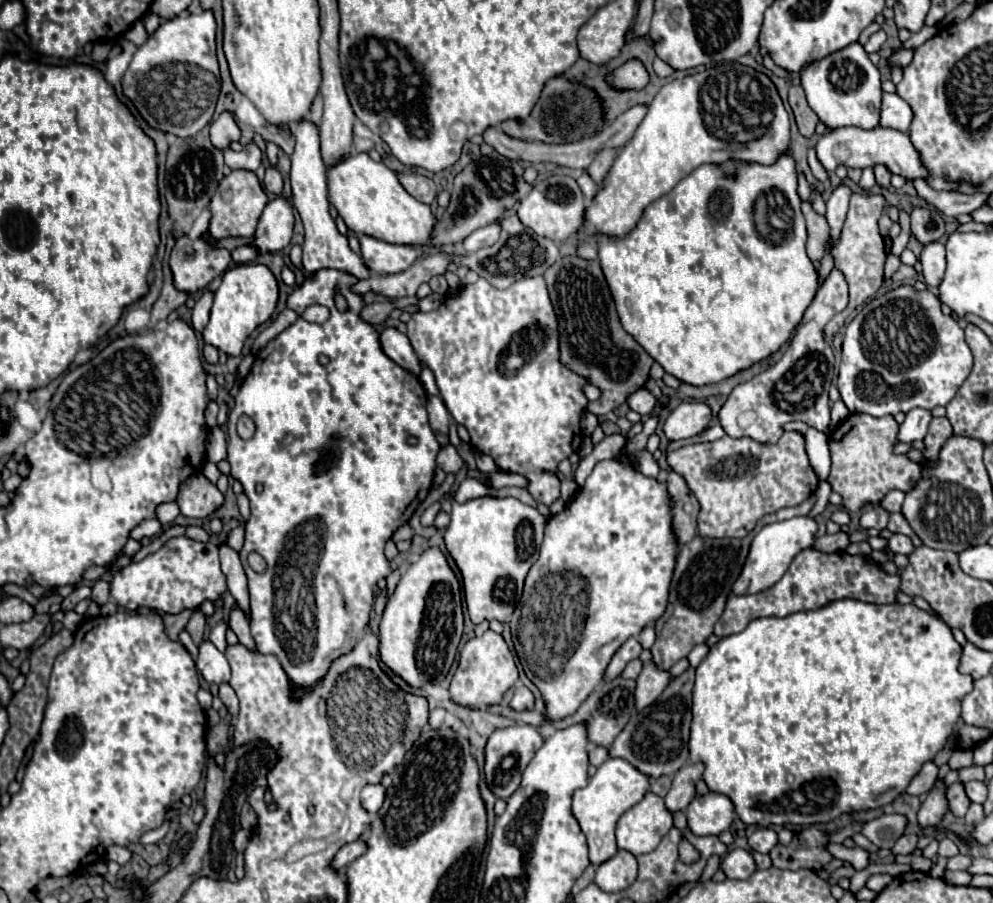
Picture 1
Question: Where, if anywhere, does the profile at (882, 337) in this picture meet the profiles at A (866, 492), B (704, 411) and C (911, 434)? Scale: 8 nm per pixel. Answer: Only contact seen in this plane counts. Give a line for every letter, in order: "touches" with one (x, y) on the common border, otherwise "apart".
A: touches (871, 414)
B: apart
C: touches (918, 407)

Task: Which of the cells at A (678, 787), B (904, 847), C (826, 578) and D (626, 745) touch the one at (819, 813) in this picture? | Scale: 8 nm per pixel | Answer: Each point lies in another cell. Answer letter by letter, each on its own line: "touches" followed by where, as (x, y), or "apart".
A: touches (704, 766)
B: apart
C: touches (808, 609)
D: touches (692, 715)

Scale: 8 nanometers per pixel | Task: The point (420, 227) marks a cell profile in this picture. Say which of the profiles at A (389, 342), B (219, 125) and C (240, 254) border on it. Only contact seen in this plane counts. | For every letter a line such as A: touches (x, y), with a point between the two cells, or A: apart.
A: apart
B: apart
C: apart

